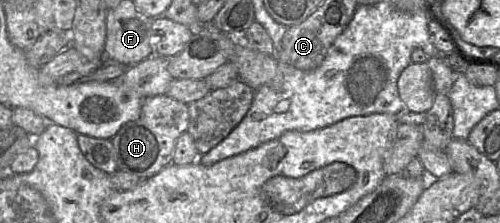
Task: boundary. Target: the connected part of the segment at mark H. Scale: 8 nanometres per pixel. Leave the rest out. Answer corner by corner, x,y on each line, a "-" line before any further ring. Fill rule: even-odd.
167,95
144,99
138,119
123,125
111,138
117,168
148,179
172,164
174,147
178,137
187,132
189,123
188,104

